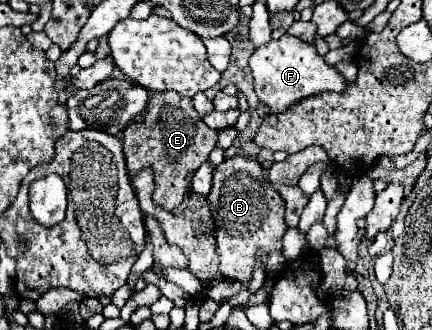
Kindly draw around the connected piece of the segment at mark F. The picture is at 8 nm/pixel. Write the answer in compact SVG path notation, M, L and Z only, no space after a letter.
M288 33L276 41L272 39L264 47L258 47L250 57L250 69L258 99L266 103L272 113L282 113L282 109L288 109L302 97L318 95L322 91L342 91L346 87L344 77L316 53L312 43L306 43Z

